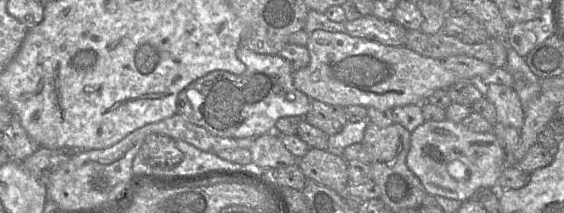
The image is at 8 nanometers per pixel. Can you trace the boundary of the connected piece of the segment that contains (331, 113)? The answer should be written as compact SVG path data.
M311 100L310 110L304 118L328 136L339 133L348 122L344 107Z

